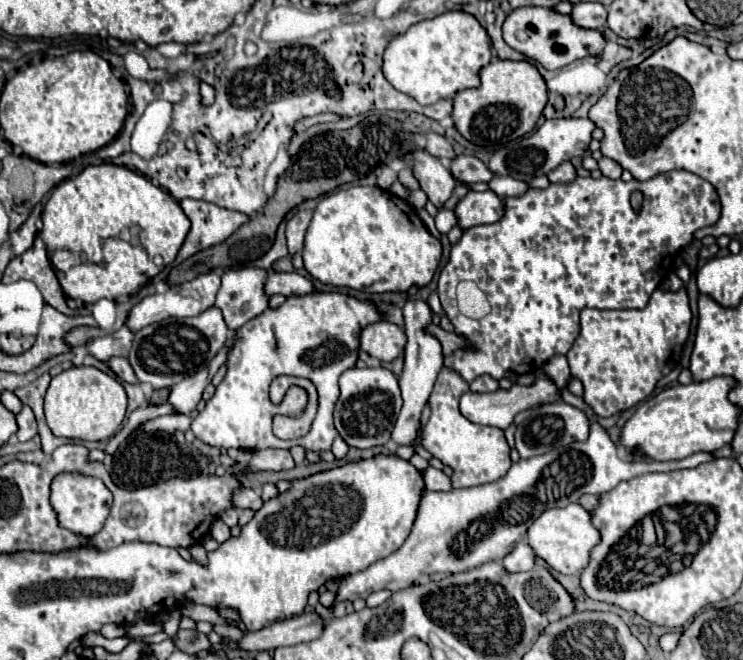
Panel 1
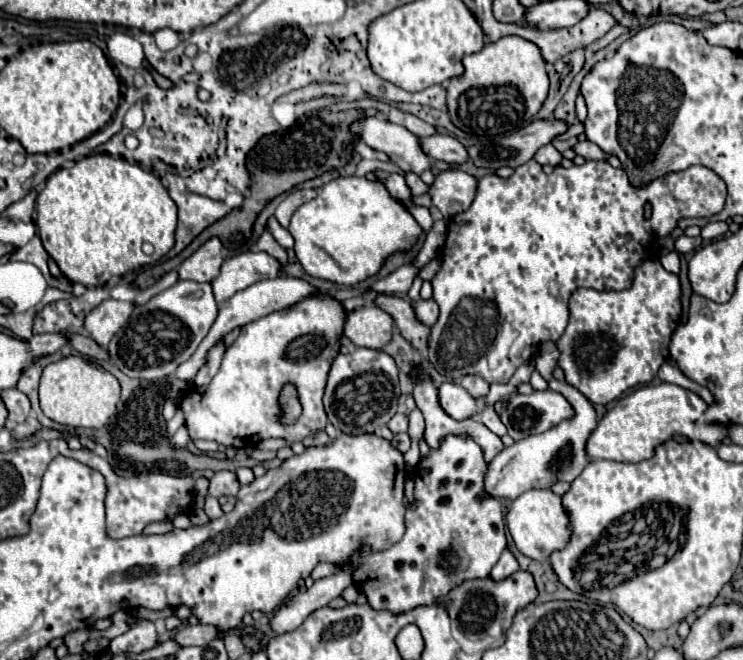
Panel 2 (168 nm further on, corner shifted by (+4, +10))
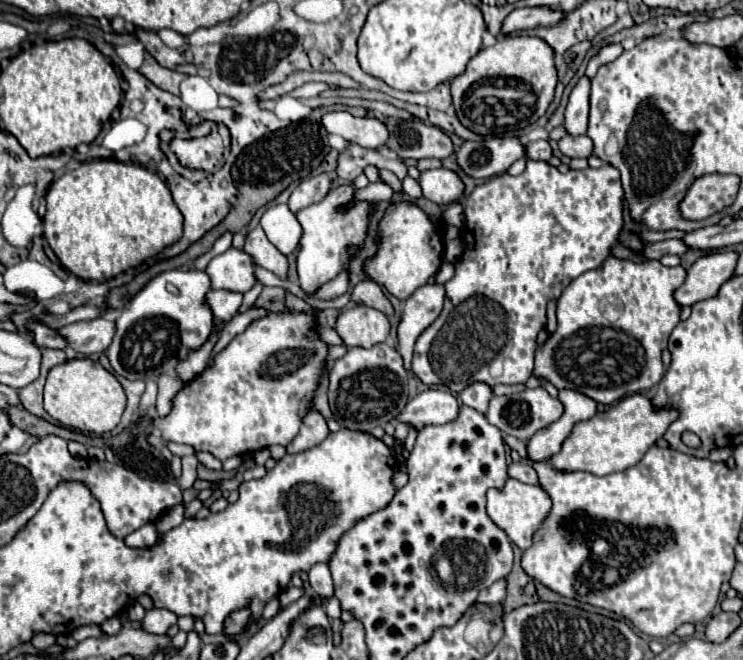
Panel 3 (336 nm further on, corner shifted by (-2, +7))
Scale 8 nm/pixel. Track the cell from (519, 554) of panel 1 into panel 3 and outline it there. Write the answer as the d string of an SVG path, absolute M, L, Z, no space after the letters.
M506 577L498 579L494 585L480 591L478 603L502 603L504 597L506 597Z

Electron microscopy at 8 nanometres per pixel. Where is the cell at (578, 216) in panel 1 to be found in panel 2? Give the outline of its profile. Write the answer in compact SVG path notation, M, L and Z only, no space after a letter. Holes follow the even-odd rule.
M532 160L532 162L526 162L524 166L518 166L514 170L514 174L510 178L500 178L496 174L486 174L478 180L478 186L476 186L476 194L474 194L474 202L472 206L462 212L462 214L456 214L452 220L450 220L450 228L448 228L448 238L446 238L446 244L442 248L442 268L440 272L432 278L432 286L434 286L434 300L438 302L440 306L440 318L434 326L430 326L430 336L428 336L428 362L436 368L436 372L440 376L444 376L446 380L450 382L456 382L460 380L462 376L468 376L468 374L480 374L486 382L494 384L494 382L508 382L512 378L512 374L516 372L516 368L520 364L524 364L526 360L530 360L534 356L534 346L546 342L546 340L558 340L564 330L566 330L566 324L568 324L568 298L570 298L570 292L574 292L576 288L596 288L596 290L624 290L630 286L632 282L632 274L634 274L634 268L638 264L642 264L648 256L650 256L650 242L656 236L666 236L670 234L678 220L680 218L710 218L714 214L718 214L722 208L724 208L724 202L726 202L726 184L724 180L714 174L712 170L708 170L706 166L690 166L682 172L676 172L676 174L668 174L668 176L662 176L662 178L656 178L654 182L642 186L642 188L634 188L630 182L628 182L628 176L622 168L612 168L608 162L604 160L588 160L586 164L582 166L570 166L570 168L562 168L562 166L556 166L552 174L544 174L542 166ZM650 204L652 206L652 218L646 220L644 218L644 206ZM468 296L468 298L478 298L482 300L484 304L494 304L496 310L498 310L498 318L482 318L482 314L478 314L478 318L452 318L452 312L454 308L460 304L460 300ZM504 324L510 324L516 332L516 338L514 338L514 344L508 352L508 356L504 360L500 360L500 366L496 370L490 370L488 366L488 352L490 348L494 346L494 340L500 332L500 328Z

